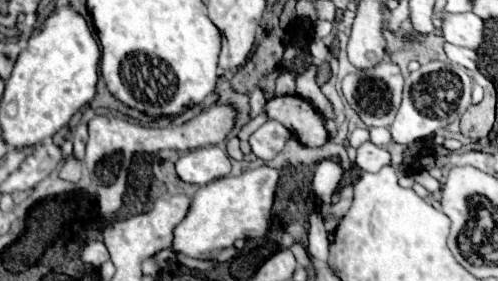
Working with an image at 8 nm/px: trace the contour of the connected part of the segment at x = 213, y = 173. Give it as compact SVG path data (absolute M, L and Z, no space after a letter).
M207 145L191 151L177 161L177 175L195 185L207 185L215 179L227 177L231 173L231 163L227 151L217 145Z

